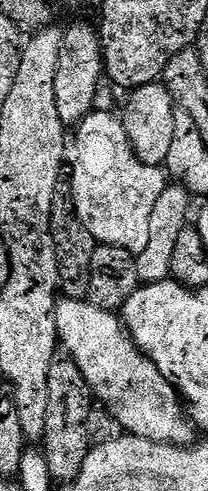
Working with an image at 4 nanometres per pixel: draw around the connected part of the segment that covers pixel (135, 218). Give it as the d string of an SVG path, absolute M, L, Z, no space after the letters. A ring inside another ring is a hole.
M96 109L78 124L79 156L75 159L75 172L71 175L70 198L73 200L73 213L93 233L96 244L117 245L121 249L129 249L133 256L140 255L149 242L149 224L153 218L153 209L157 199L169 185L169 175L163 167L145 165L133 153L133 145L129 145L129 137L125 133L125 125L118 114L110 115L107 111Z

